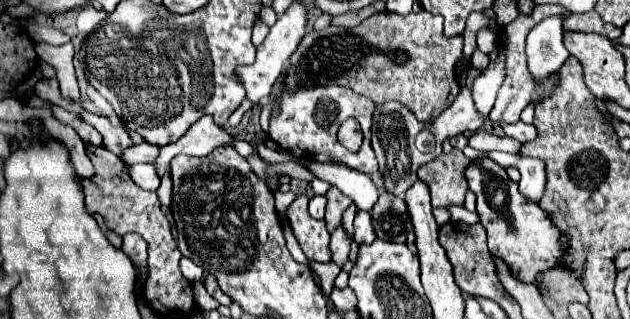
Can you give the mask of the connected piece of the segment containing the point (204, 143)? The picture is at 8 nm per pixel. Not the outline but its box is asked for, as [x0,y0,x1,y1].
[155,115,255,169]

